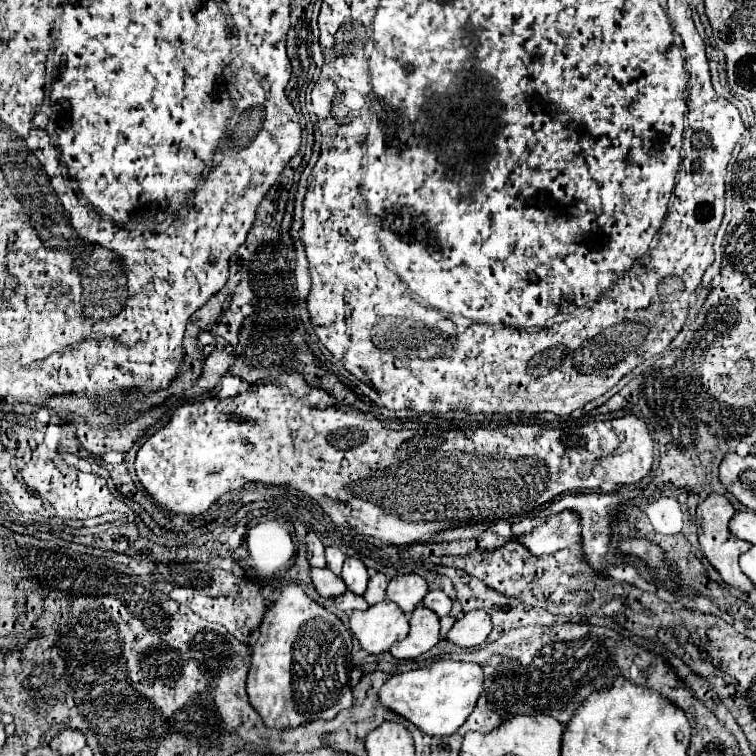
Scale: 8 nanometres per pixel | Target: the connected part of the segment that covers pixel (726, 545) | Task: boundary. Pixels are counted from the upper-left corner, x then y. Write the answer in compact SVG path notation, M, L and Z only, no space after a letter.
M709 495L699 507L697 507L697 531L699 531L699 545L701 545L701 551L703 551L703 555L707 557L707 561L717 569L717 573L721 575L721 579L727 583L727 585L731 585L731 587L735 587L735 589L739 589L739 591L745 591L745 593L749 593L751 589L753 589L753 583L745 577L745 573L739 569L739 555L741 553L745 553L745 551L749 551L749 547L751 547L751 543L747 543L747 541L741 541L741 539L737 539L735 535L731 535L731 531L729 531L729 521L731 521L731 517L735 515L735 509L733 509L733 505L723 497L723 495Z

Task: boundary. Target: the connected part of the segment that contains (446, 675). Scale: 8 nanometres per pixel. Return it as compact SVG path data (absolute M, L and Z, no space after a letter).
M435 661L431 665L393 675L379 691L385 707L415 723L421 731L445 737L453 735L465 719L473 713L477 699L483 691L483 669L477 663L465 661Z

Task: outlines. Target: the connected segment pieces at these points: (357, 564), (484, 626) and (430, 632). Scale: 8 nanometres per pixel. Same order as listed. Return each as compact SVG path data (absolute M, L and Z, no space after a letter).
M347 557L345 565L343 565L343 573L341 573L347 589L351 589L357 595L363 595L367 589L367 567L363 561L359 561L359 557Z
M473 609L455 621L455 627L447 633L447 639L461 647L479 647L485 643L491 629L491 617L483 609Z
M419 605L411 613L411 631L403 641L391 645L391 655L395 659L417 659L427 653L439 641L439 617L431 609Z

